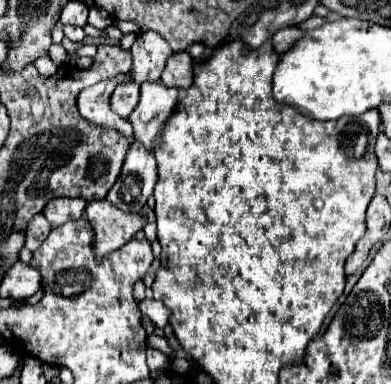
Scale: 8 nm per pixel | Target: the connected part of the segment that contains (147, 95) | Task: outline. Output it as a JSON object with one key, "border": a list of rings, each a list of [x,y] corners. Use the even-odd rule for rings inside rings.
{"border":[[[144,82],[140,86],[140,102],[128,116],[128,122],[134,128],[134,138],[146,148],[154,146],[166,118],[178,104],[178,96],[178,88],[168,88],[162,82]]]}

